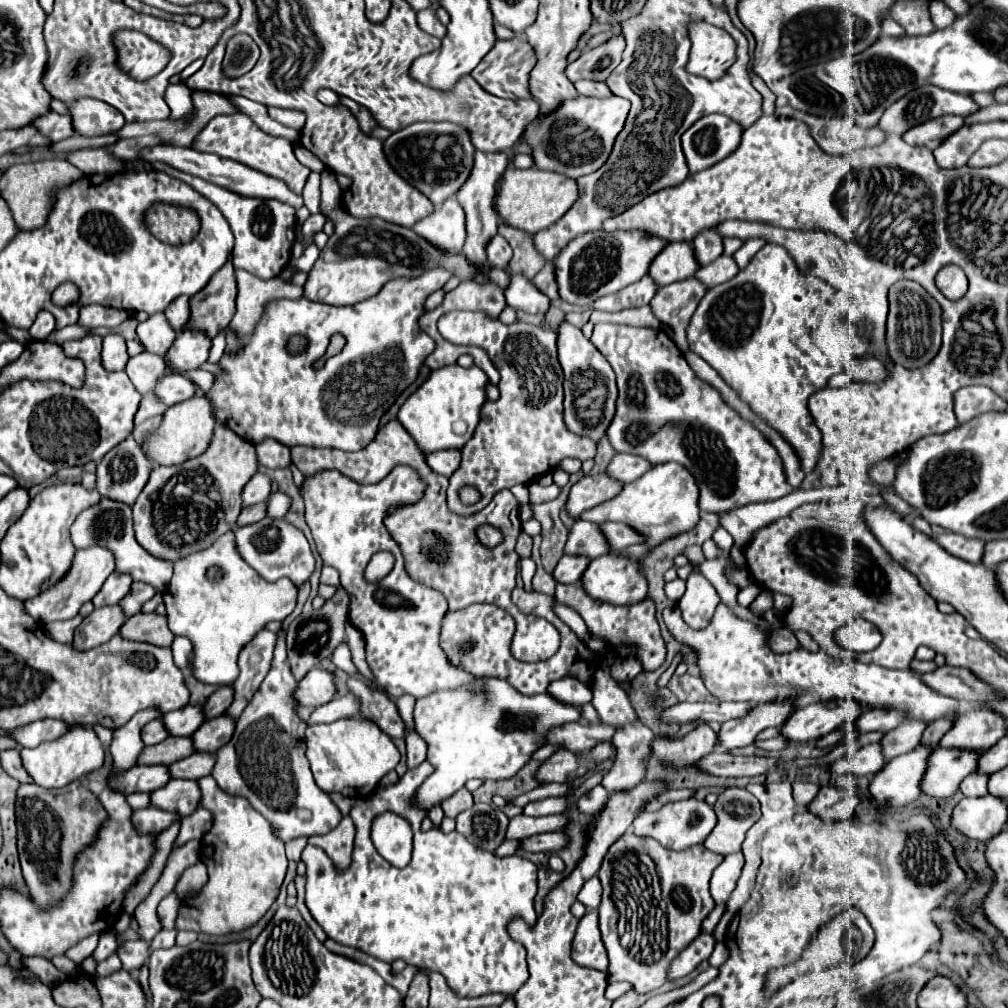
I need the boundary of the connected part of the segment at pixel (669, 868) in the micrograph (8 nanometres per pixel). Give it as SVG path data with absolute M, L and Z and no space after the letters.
M624 833L608 849L608 857L602 861L598 871L598 879L604 889L598 911L600 933L610 959L610 983L628 981L636 993L650 993L664 983L668 963L688 943L692 943L696 935L700 935L704 917L716 905L708 883L712 871L722 861L724 855L712 853L704 845L694 845L684 851L670 851L660 847L654 839L638 837L634 833Z

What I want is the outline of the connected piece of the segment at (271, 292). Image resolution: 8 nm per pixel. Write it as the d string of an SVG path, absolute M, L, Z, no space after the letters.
M236 271L236 281L238 281L238 297L236 297L236 315L230 321L228 329L236 335L236 339L248 339L250 333L254 331L256 323L260 321L264 301L272 299L300 299L304 295L302 287L290 285L282 281L280 277L274 279L258 279L252 273L246 271Z

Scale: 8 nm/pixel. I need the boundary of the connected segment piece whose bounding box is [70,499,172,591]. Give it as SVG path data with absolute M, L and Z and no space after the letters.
M102 499L96 507L90 507L78 515L70 533L72 533L72 543L78 549L104 543L104 547L112 549L116 555L116 571L128 571L134 577L134 581L152 583L158 591L166 591L166 583L172 577L172 563L150 555L144 547L138 545L138 541L134 539L134 529L132 529L132 509L126 503Z

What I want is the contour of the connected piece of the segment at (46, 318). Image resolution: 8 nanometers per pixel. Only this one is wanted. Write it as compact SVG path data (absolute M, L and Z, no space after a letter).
M40 311L36 321L32 323L32 327L28 329L32 339L46 339L52 331L54 331L54 319L48 311Z

